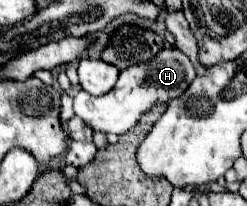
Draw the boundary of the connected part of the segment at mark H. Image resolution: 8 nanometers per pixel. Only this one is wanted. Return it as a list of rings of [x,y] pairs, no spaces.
[[[167,47],[153,61],[131,65],[125,69],[125,73],[119,73],[119,81],[109,93],[101,97],[93,97],[85,91],[79,91],[73,99],[73,109],[75,115],[81,117],[93,131],[121,135],[129,131],[137,123],[139,115],[145,113],[155,101],[169,103],[171,99],[179,97],[195,79],[195,75],[197,73],[189,57],[175,47]]]

